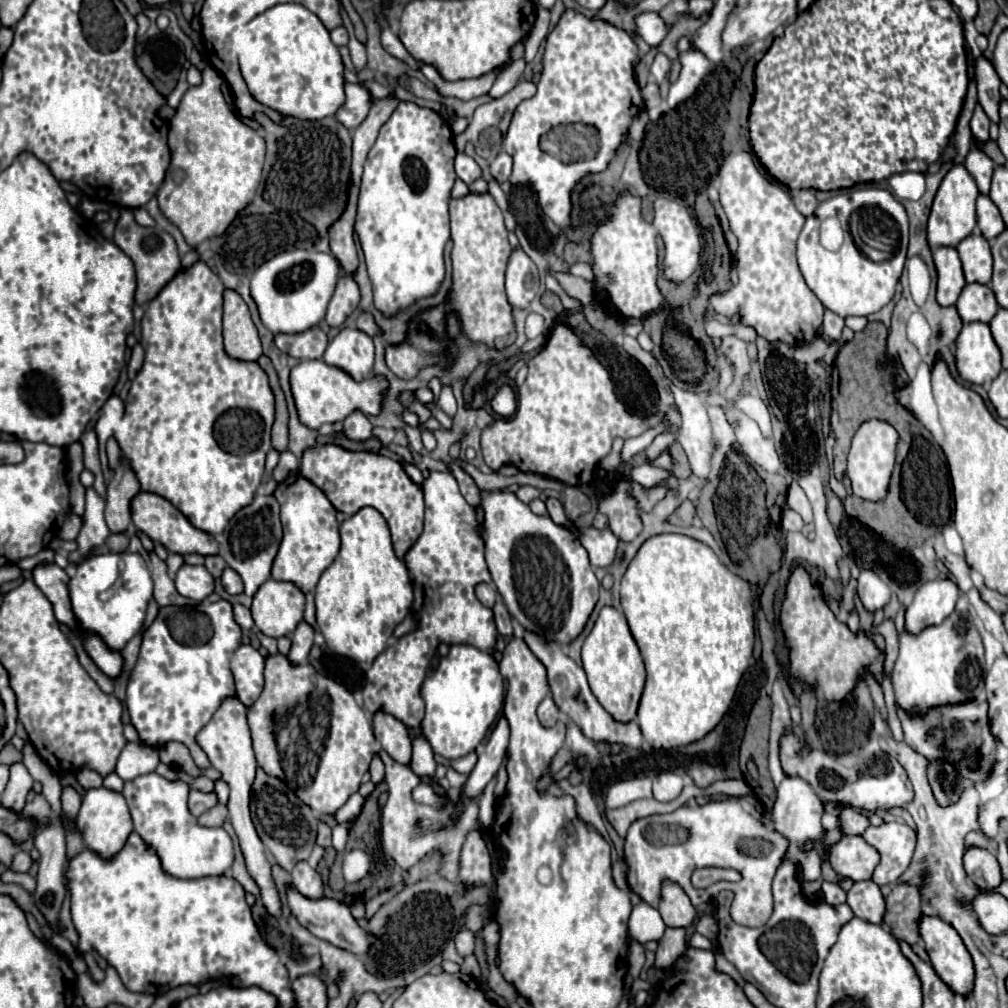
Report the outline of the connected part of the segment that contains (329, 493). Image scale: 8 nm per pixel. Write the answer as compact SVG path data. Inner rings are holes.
M316 445L302 455L302 475L320 487L330 503L346 515L354 515L366 505L378 509L390 527L394 551L400 559L420 537L424 523L422 485L414 483L398 461L368 451L346 451L338 445Z

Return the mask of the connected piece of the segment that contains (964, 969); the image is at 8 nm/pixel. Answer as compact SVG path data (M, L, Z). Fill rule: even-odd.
M922 915L920 917L920 937L924 941L924 947L930 955L930 961L932 961L932 967L936 969L938 977L948 985L952 987L954 993L970 993L972 991L972 983L974 983L974 967L972 967L972 957L970 953L966 951L960 935L956 933L956 929L952 925L948 925L946 921L942 921L940 917L930 917L930 915Z

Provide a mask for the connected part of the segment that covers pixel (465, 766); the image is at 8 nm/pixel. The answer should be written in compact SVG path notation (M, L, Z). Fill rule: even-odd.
M470 753L470 755L462 757L462 759L456 759L456 761L446 761L446 759L442 759L442 757L438 755L438 757L436 757L436 761L438 761L438 763L444 763L446 767L448 767L448 765L452 765L456 771L460 771L460 773L468 775L468 773L472 771L472 767L476 765L476 753Z

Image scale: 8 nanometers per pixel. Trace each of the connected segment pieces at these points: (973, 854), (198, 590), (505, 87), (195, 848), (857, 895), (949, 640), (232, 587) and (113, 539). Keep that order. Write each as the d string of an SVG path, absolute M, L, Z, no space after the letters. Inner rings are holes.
M968 847L964 851L964 869L968 879L982 891L996 889L1002 881L998 861L994 859L992 853L980 847Z
M182 565L176 573L176 591L182 597L194 599L194 601L204 601L212 591L214 591L214 579L206 571L204 565Z
M524 57L522 59L518 59L518 61L514 61L498 79L496 79L496 83L494 83L494 87L490 89L490 97L502 97L504 93L508 93L518 81L520 81L520 75L522 75L522 71L524 71L524 67L526 67L526 61L524 61Z
M156 773L140 775L124 783L124 799L128 803L134 831L156 849L166 873L180 879L200 879L224 875L234 861L232 839L222 827L200 827L196 817L188 811L188 785L182 781L168 781Z
M856 881L848 891L848 905L856 917L886 927L884 923L886 903L880 893L880 887L874 881Z
M954 611L940 625L926 627L918 635L900 633L900 655L892 671L896 701L906 711L928 711L934 705L958 703L984 695L984 643L968 615Z
M226 567L224 573L222 573L222 585L224 585L224 589L226 589L230 595L238 595L238 593L244 591L240 575L236 575L236 571L232 571L230 567Z
M124 533L120 535L110 535L104 543L108 547L108 551L116 551L116 553L124 553L126 547L128 547L128 537Z

